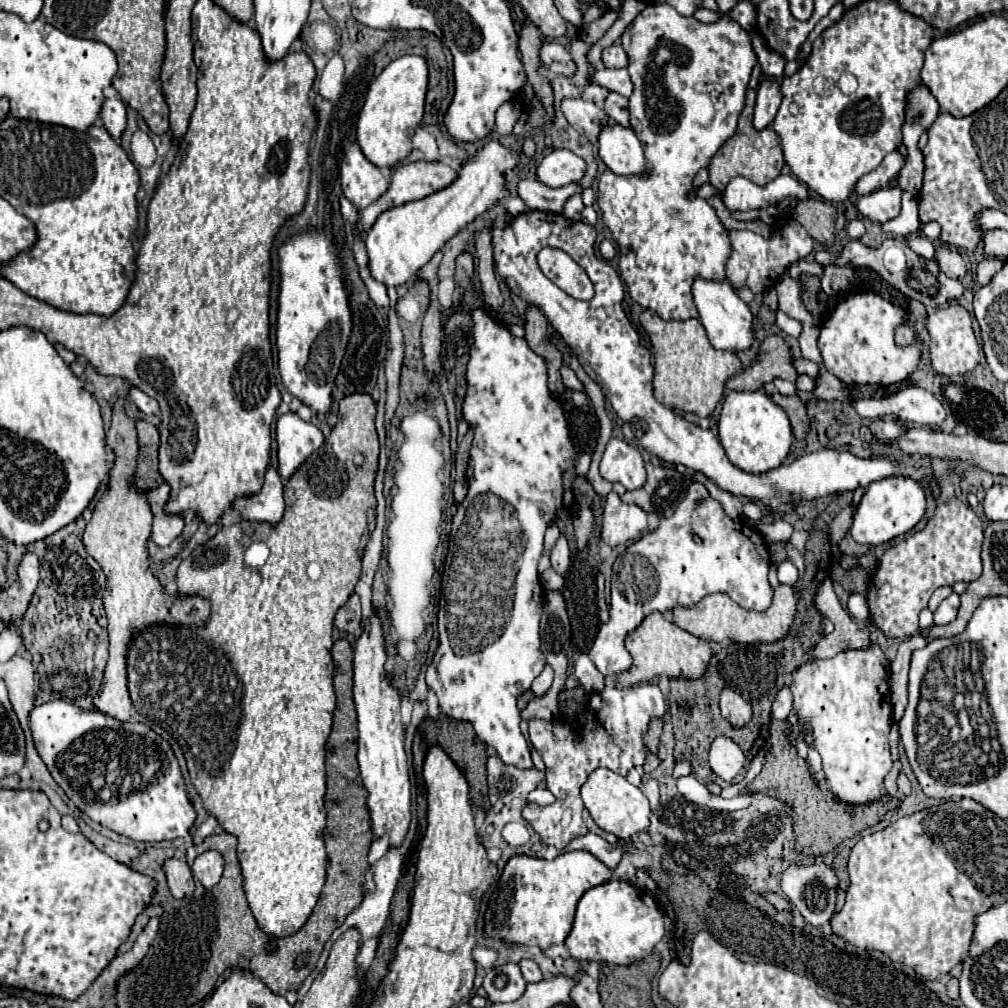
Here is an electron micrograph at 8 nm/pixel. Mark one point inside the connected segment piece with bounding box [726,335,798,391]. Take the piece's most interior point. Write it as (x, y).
(773, 360)

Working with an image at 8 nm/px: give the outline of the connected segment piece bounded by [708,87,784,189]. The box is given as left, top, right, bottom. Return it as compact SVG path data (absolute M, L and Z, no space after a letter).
M748 87L746 91L746 105L740 113L740 121L738 121L738 129L736 135L732 135L732 139L728 139L724 143L724 147L720 147L720 151L712 157L710 165L708 165L708 173L710 173L710 183L718 189L722 189L732 177L748 177L752 183L756 185L766 185L770 181L774 181L780 175L780 169L784 165L784 157L782 157L782 147L780 147L780 139L778 135L766 127L756 131L752 127L752 111L754 111L754 99L756 99L756 91L752 87Z

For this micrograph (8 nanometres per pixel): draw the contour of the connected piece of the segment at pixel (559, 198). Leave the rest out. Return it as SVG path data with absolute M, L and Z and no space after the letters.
M522 179L518 183L518 195L530 209L552 211L552 213L562 213L564 203L572 195L580 195L582 191L584 191L584 187L578 183L570 183L570 185L558 187L558 189L552 189L544 183L540 183L538 179Z

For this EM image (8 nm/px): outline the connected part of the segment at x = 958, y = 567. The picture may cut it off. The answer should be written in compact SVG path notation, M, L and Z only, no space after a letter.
M958 499L940 503L922 531L912 533L908 539L900 541L898 547L884 551L878 559L866 595L876 629L880 629L888 639L908 639L918 633L918 613L928 605L930 595L938 587L954 585L958 581L968 583L980 577L980 547L982 521L970 505Z

